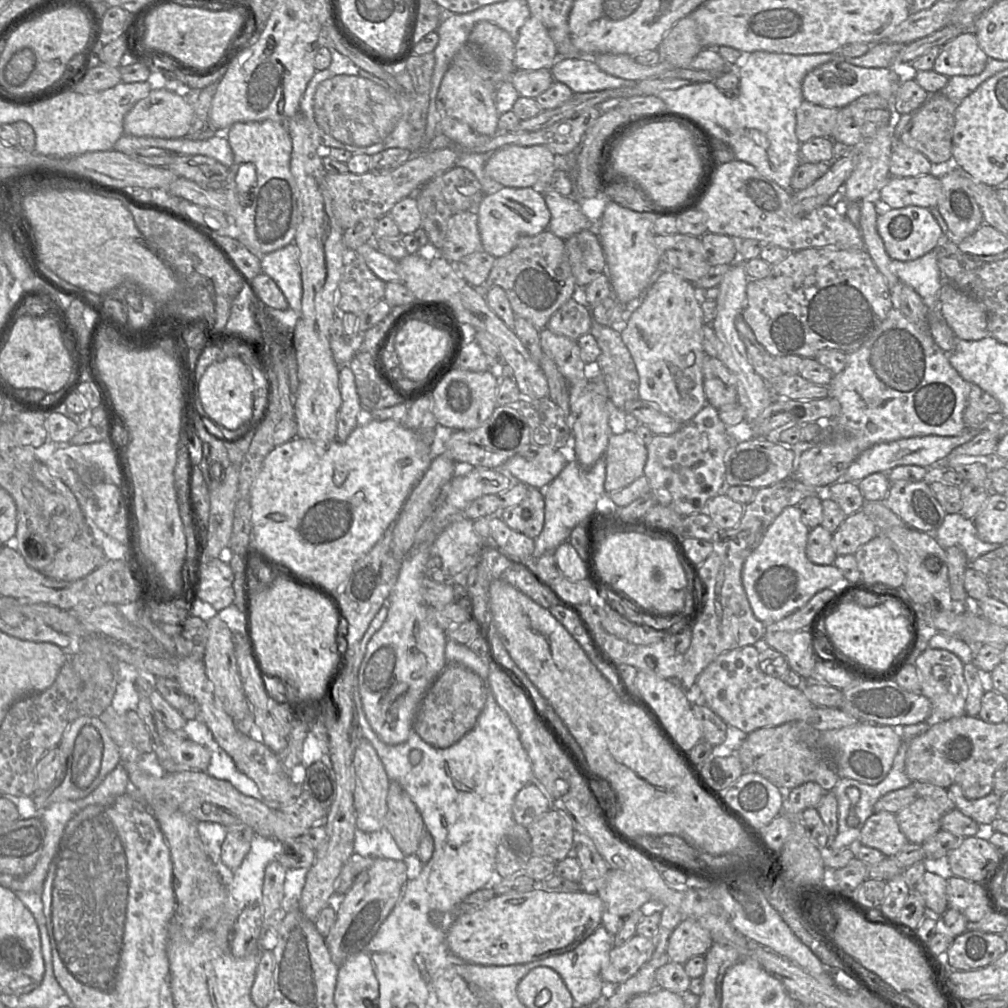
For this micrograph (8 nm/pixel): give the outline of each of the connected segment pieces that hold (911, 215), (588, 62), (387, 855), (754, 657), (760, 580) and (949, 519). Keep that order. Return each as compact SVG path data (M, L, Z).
M919 206L891 209L877 216L877 230L891 259L913 261L933 251L941 242L943 232L930 212Z
M559 57L551 73L555 81L567 85L573 93L589 93L616 89L637 83L602 71L593 58L570 59Z
M385 827L374 832L363 832L356 829L354 836L354 853L363 857L394 860L404 860L405 857Z
M753 645L726 651L712 661L697 678L696 697L727 725L745 734L764 727L805 720L815 708L801 687L791 687L760 670L759 652Z
M798 506L787 507L768 527L759 545L744 561L742 584L754 616L764 625L781 620L806 605L817 592L836 587L844 579L835 565L818 565L807 558L809 531Z
M961 513L946 514L934 536L944 549L958 546L963 549L970 565L981 555L996 549L1001 544L986 543L979 539L973 520Z

